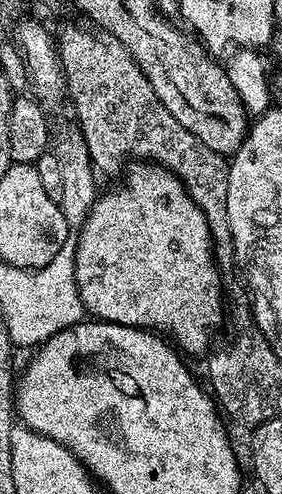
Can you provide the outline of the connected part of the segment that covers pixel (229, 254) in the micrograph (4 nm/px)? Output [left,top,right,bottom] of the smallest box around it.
[60,25,236,275]

